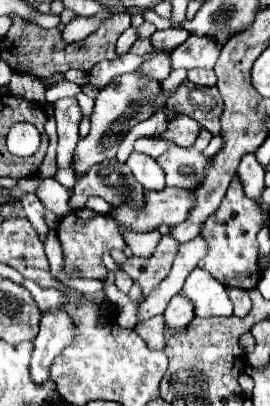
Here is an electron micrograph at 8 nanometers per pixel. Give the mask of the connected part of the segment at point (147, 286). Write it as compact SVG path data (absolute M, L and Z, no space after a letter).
M163 235L155 247L155 253L149 259L129 257L125 263L119 263L119 269L127 271L131 275L131 279L141 285L143 295L147 297L151 293L151 289L167 277L167 273L173 265L173 257L177 253L177 245L179 243L171 235Z

